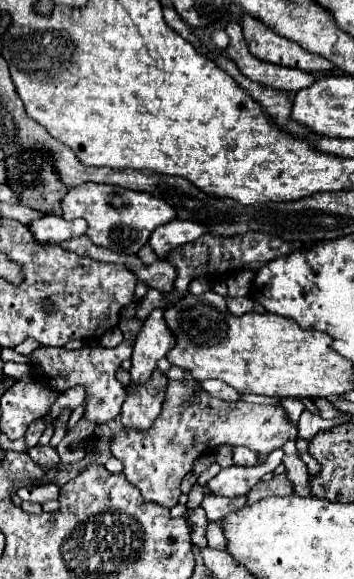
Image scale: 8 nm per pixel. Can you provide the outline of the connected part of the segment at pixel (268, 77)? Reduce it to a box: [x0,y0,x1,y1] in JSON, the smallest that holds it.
[226,23,314,91]

